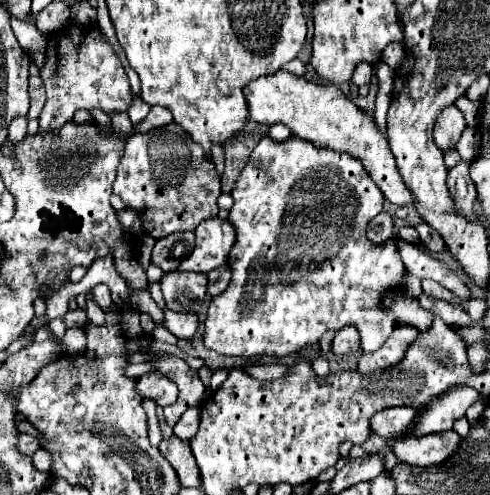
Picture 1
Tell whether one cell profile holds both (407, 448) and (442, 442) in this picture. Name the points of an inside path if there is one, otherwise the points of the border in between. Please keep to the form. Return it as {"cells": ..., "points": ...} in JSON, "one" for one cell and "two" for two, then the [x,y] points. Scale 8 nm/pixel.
{"cells":"one","points":[[425,445]]}

